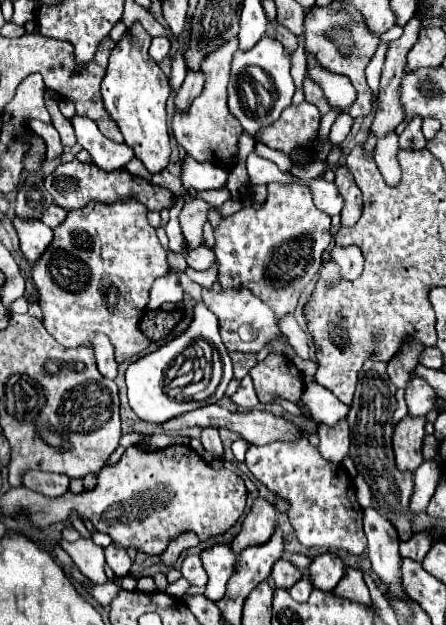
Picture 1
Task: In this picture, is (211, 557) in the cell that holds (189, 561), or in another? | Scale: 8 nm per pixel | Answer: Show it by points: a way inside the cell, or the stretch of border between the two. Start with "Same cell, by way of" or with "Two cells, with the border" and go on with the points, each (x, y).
Two cells, with the border (199, 554), (200, 558), (202, 559), (202, 564), (204, 565), (204, 568), (206, 569), (206, 572), (209, 576), (208, 583), (205, 586)

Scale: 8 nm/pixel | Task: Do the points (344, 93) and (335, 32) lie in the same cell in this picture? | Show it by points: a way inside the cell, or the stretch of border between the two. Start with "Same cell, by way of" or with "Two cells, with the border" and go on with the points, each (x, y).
Two cells, with the border (321, 67), (328, 72), (347, 76), (347, 79), (350, 79), (350, 82), (354, 85), (357, 92), (354, 103), (347, 107), (344, 112)

